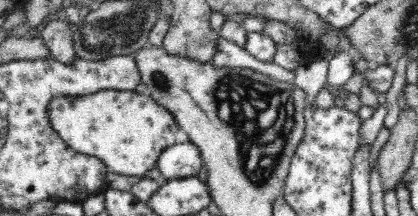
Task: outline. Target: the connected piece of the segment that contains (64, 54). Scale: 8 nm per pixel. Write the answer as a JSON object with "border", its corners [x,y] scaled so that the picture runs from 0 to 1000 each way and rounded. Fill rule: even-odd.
{"border":[[[144,88],[120,93],[100,130],[96,167],[115,218],[120,259],[134,278],[165,292],[175,259],[182,255],[172,194],[175,148]]]}

